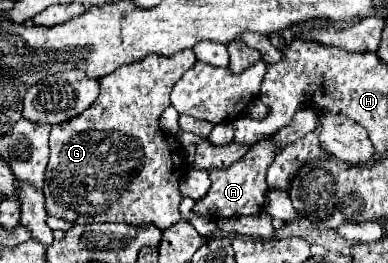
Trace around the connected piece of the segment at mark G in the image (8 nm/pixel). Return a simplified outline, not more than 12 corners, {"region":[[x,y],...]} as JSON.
{"region":[[192,49],[100,79],[52,125],[48,215],[182,219],[188,171],[160,129]]}

